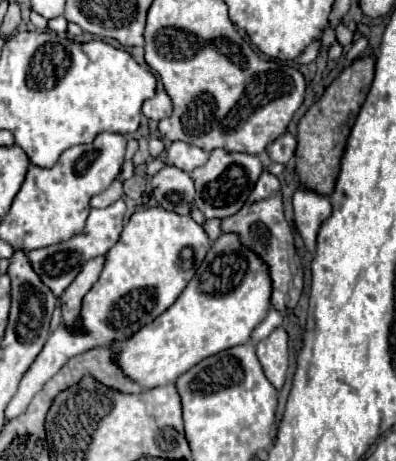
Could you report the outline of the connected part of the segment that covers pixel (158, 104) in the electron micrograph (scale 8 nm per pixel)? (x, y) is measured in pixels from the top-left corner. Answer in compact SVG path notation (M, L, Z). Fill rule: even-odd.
M158 91L154 97L144 101L142 113L148 119L154 119L154 121L170 117L172 115L172 99L170 99L170 95L166 91Z

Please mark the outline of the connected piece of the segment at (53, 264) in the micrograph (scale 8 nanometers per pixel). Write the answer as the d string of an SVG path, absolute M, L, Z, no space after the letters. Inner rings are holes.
M118 199L118 201L112 203L110 207L92 209L90 215L88 215L88 219L86 219L86 225L84 225L82 233L74 235L74 237L72 237L70 241L66 241L66 243L50 245L50 247L44 247L44 249L34 249L34 251L28 253L34 271L40 275L40 279L44 281L44 285L48 285L48 287L52 289L52 293L54 293L56 297L60 297L60 295L64 293L64 289L76 279L76 275L80 273L78 269L80 269L88 259L106 255L108 249L118 241L120 231L122 231L122 227L124 227L124 223L122 223L124 213L126 213L126 203L124 203L122 199Z

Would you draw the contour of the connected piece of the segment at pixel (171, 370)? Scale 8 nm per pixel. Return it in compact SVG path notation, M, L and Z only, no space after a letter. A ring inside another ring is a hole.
M222 233L212 243L194 279L180 293L176 303L142 327L132 339L112 345L116 361L122 371L144 389L174 383L202 359L246 343L272 307L270 291L272 279L266 263L244 247L238 235Z

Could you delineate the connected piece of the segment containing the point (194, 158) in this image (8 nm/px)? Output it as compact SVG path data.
M174 141L166 149L166 153L168 153L168 163L178 167L178 169L182 169L182 171L186 171L186 173L190 173L196 167L204 165L206 159L210 157L208 151L204 151L204 149L196 147L196 145L184 143L184 141Z

